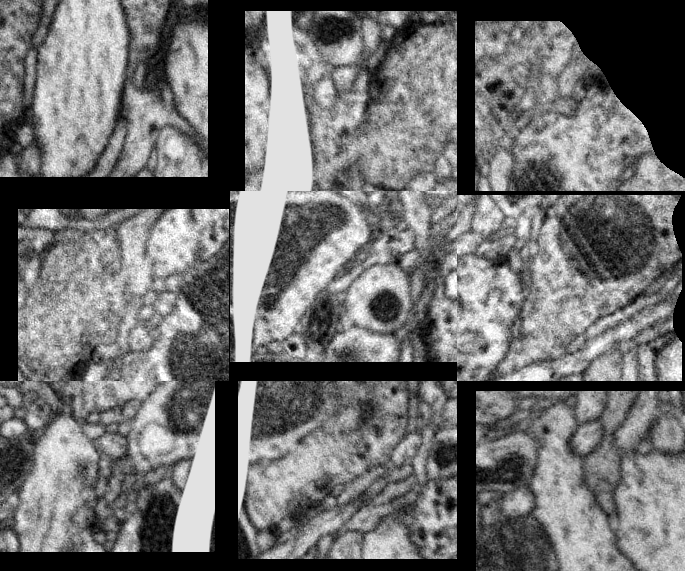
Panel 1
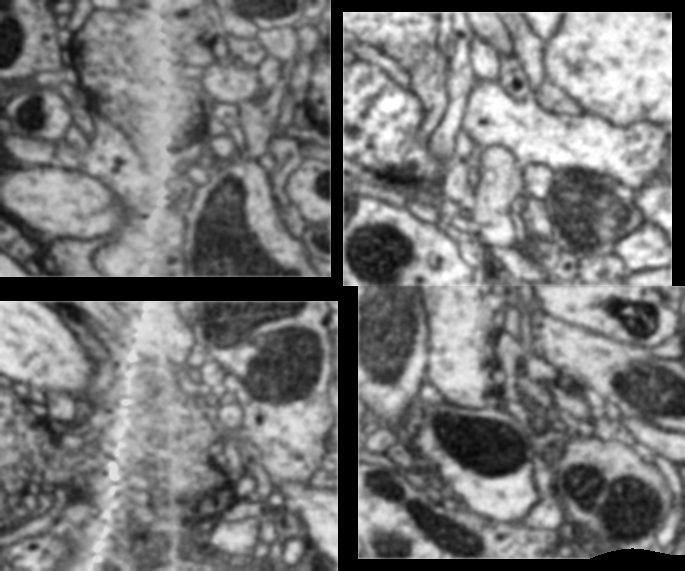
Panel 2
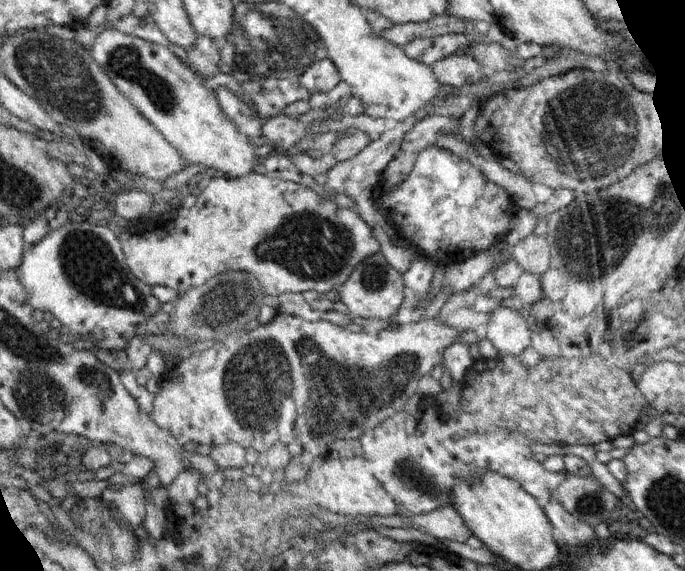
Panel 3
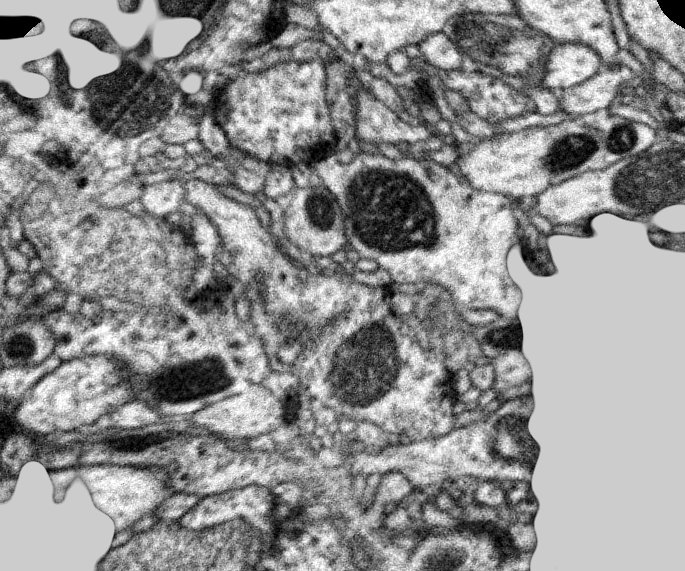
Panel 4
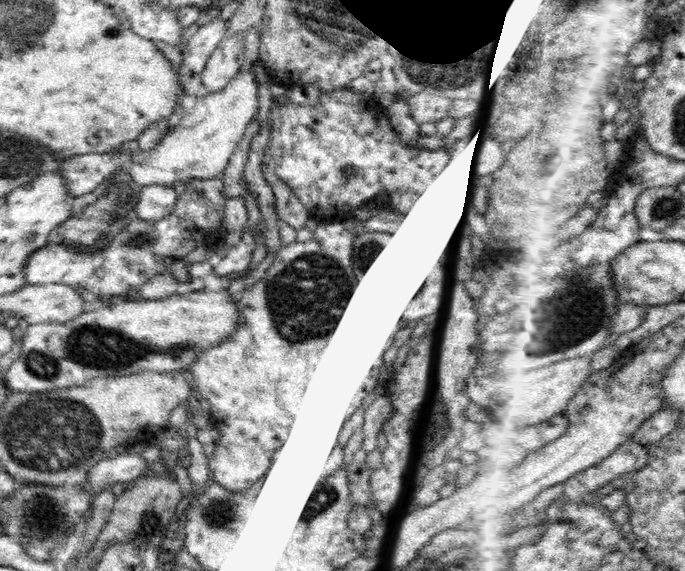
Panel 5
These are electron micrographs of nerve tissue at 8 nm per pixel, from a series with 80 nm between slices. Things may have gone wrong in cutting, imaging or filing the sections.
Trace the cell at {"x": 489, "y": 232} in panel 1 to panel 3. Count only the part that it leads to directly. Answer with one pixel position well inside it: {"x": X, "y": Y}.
{"x": 530, "y": 250}

